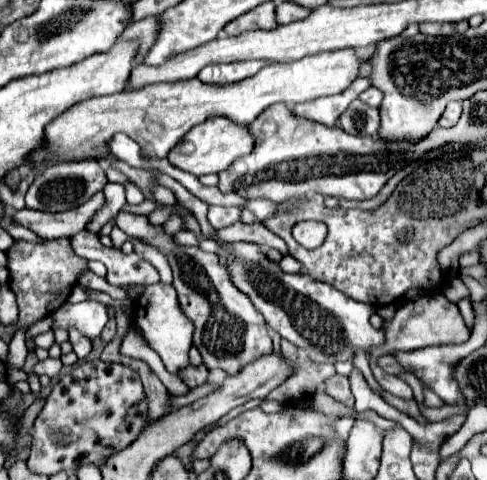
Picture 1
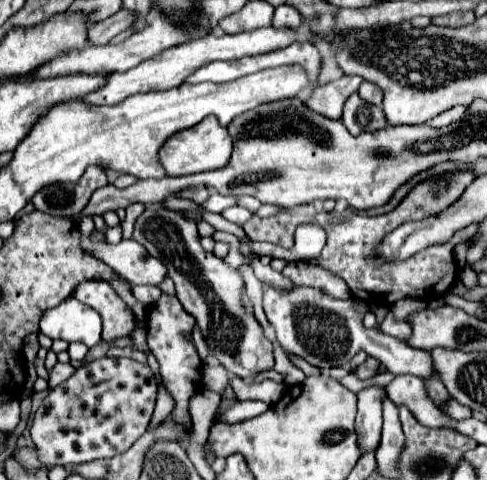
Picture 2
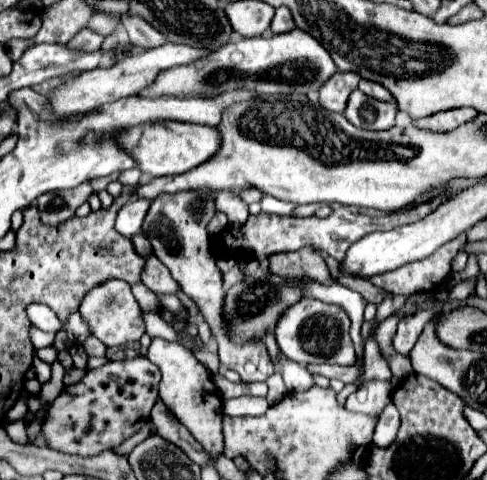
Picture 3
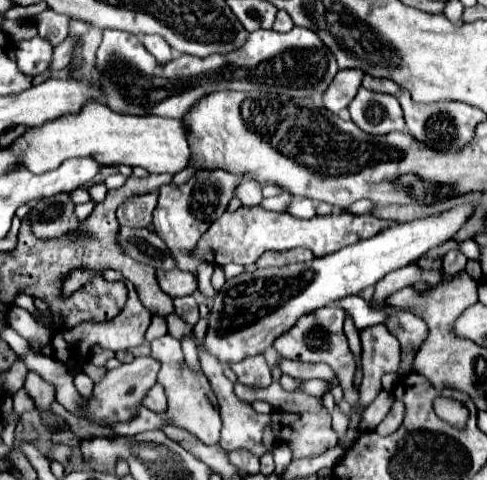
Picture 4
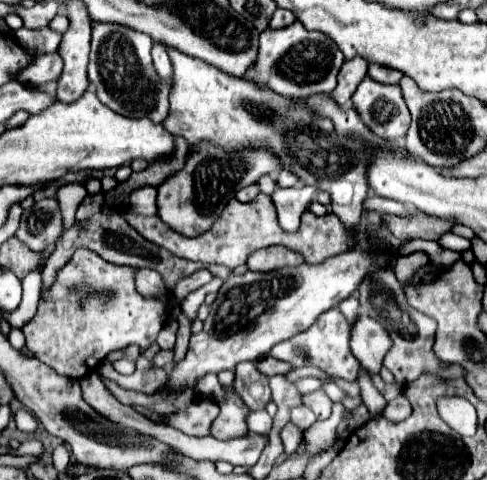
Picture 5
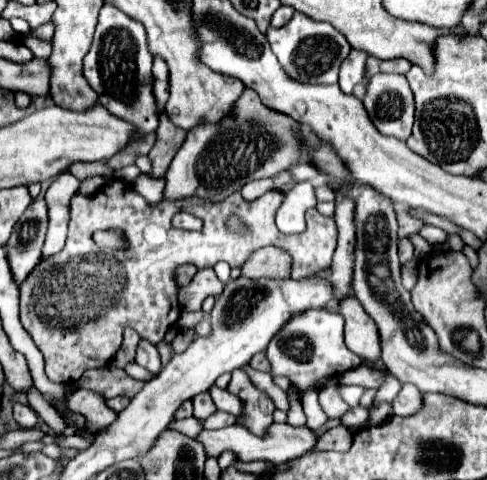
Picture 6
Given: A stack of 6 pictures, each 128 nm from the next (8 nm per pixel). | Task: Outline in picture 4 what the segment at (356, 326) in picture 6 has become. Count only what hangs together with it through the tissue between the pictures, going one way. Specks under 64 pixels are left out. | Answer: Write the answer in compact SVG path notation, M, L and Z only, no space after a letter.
M384 324L364 328L362 338L362 384L360 384L360 404L368 406L380 392L380 378L386 372L396 372L400 362L400 344L396 336L388 332Z

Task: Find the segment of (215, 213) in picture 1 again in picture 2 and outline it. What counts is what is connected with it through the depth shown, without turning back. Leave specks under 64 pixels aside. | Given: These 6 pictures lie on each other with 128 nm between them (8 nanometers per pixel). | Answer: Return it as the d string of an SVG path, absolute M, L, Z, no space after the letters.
M234 206L234 208L226 208L226 210L222 212L222 216L224 216L224 218L228 218L230 222L234 222L234 224L242 226L246 220L250 220L250 218L252 218L252 212L250 212L248 208Z

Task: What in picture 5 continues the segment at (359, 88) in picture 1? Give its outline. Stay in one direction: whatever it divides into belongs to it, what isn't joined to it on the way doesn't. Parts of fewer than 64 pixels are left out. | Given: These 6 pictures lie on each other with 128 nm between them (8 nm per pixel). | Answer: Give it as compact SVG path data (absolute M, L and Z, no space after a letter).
M360 56L352 58L352 60L346 60L340 68L340 76L338 76L338 86L334 88L332 96L338 104L346 104L352 94L356 92L358 84L366 78L368 74L368 62Z

